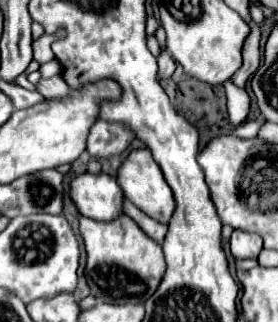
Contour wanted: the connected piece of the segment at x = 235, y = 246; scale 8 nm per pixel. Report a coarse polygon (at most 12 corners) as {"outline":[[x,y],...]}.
{"outline":[[234,231],[230,249],[236,259],[258,259],[260,235]]}

